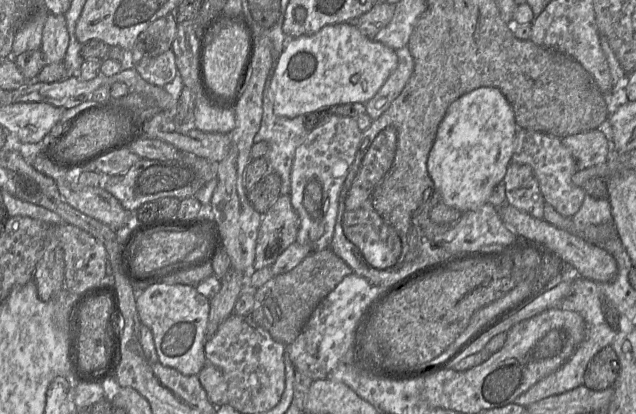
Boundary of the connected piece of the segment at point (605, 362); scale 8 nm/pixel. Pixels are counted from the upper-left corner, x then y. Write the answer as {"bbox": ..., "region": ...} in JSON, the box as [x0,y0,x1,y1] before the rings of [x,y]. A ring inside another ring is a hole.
{"bbox":[584,347,620,390],"region":[[[606,347],[589,362],[584,373],[585,387],[603,390],[613,386],[620,372],[620,362],[615,351]]]}

